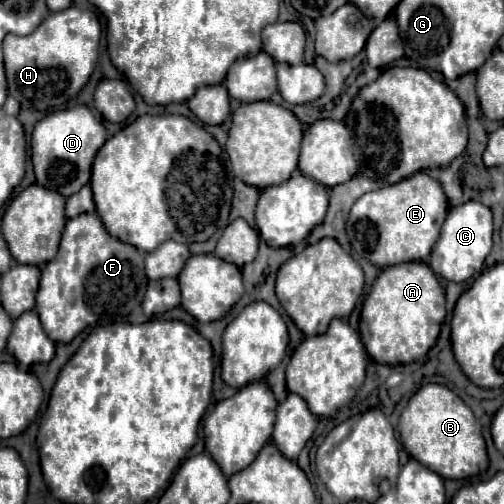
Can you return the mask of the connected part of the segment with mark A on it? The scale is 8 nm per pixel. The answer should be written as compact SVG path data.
M419 261L387 267L375 279L361 311L359 333L371 359L383 365L413 363L429 353L445 319L445 293L433 271Z

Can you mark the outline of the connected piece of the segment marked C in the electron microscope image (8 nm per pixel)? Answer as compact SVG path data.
M467 201L449 211L443 227L445 229L441 229L435 249L431 251L429 267L435 271L435 275L439 273L447 281L455 281L455 283L467 281L469 277L473 277L475 273L479 273L483 269L485 257L489 255L491 245L493 245L493 241L491 241L491 235L493 235L491 209L479 201Z

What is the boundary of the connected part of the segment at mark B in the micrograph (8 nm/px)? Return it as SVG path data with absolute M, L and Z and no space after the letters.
M425 385L409 399L399 417L399 435L407 453L443 479L467 479L485 471L489 465L479 421L445 385Z

